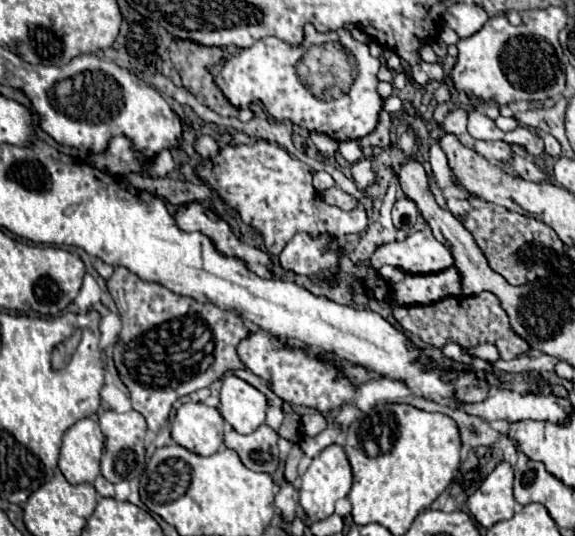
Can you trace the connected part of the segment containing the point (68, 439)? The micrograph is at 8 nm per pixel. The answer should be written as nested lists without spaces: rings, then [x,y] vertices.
[[[81,419],[63,435],[59,469],[73,485],[93,483],[99,471],[103,453],[103,433],[93,419]]]

